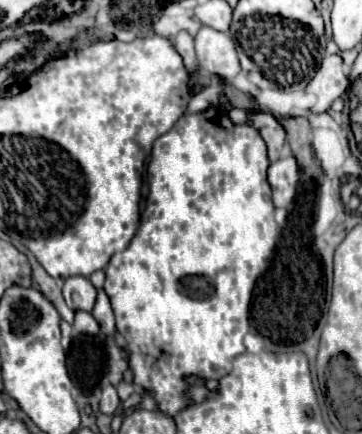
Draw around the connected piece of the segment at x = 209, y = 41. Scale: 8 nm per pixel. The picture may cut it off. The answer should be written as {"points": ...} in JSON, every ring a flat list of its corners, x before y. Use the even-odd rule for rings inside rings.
{"points":[[203,25,195,35,195,53,201,71,207,71,211,75,233,81,235,75,241,71,231,35,215,31,207,25]]}

